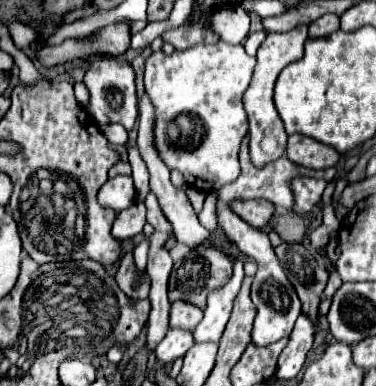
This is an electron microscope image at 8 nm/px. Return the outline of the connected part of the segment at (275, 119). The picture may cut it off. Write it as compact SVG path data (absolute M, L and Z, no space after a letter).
M307 25L295 27L293 31L287 31L287 33L267 33L265 41L261 43L257 51L257 65L255 65L251 83L243 95L243 105L247 111L247 119L249 119L249 155L255 167L265 167L267 163L273 163L285 155L287 131L273 103L273 87L277 81L277 75L289 63L299 61L303 57L305 41L307 41Z

